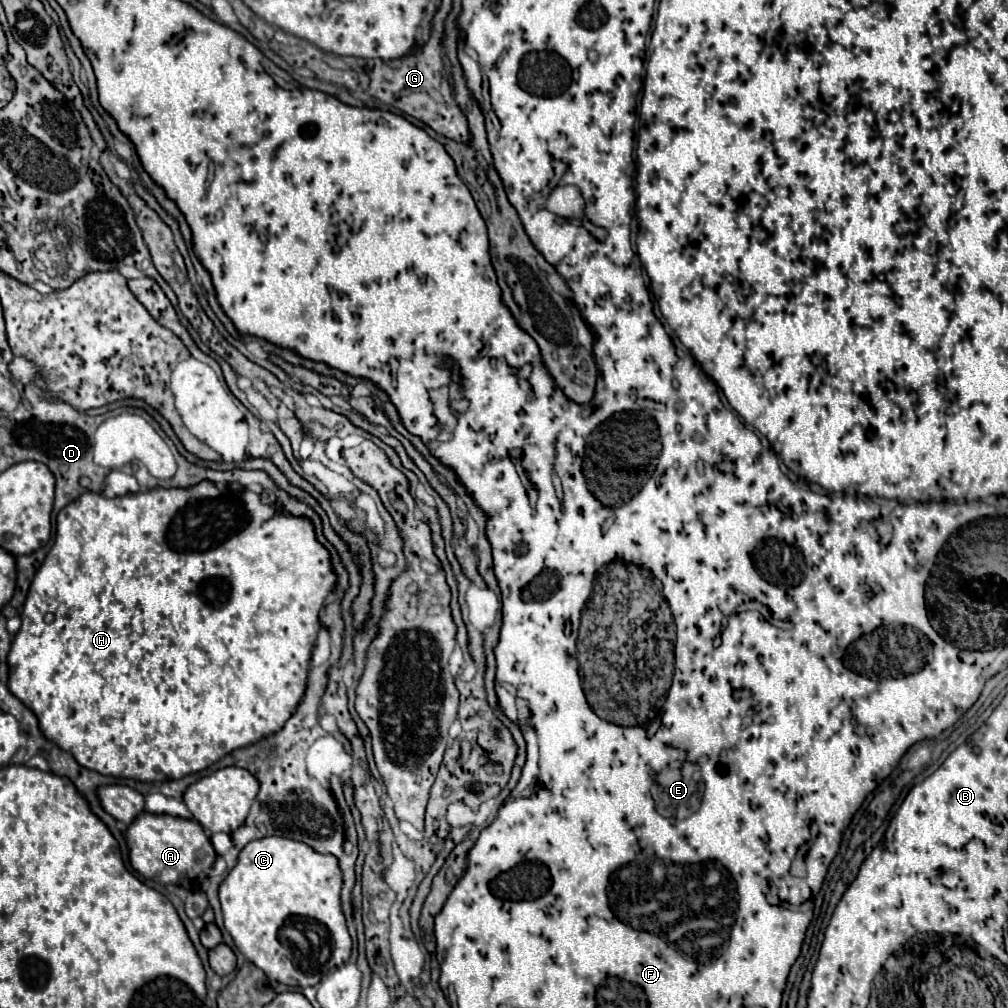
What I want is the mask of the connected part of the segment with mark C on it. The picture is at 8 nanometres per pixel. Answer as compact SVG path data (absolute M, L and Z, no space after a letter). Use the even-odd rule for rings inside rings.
M266 836L248 842L236 860L236 866L228 872L220 884L218 896L224 916L224 926L230 932L236 948L246 960L256 964L270 980L286 986L314 986L332 968L344 964L352 952L352 940L346 928L346 920L340 908L342 872L338 860L330 854L318 854L308 844L282 836ZM304 938L308 948L304 948Z

